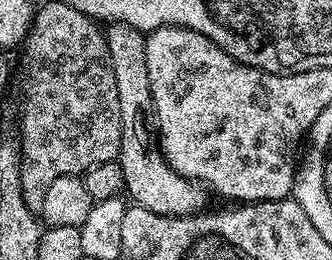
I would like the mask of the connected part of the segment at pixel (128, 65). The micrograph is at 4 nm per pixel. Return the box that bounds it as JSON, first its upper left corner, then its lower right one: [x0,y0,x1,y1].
[103,21,207,217]

